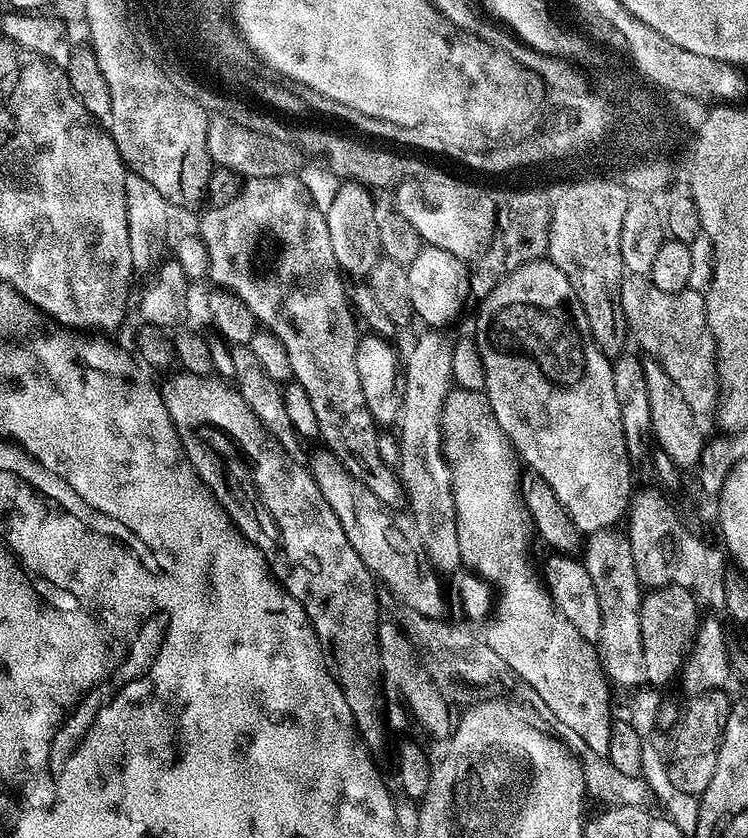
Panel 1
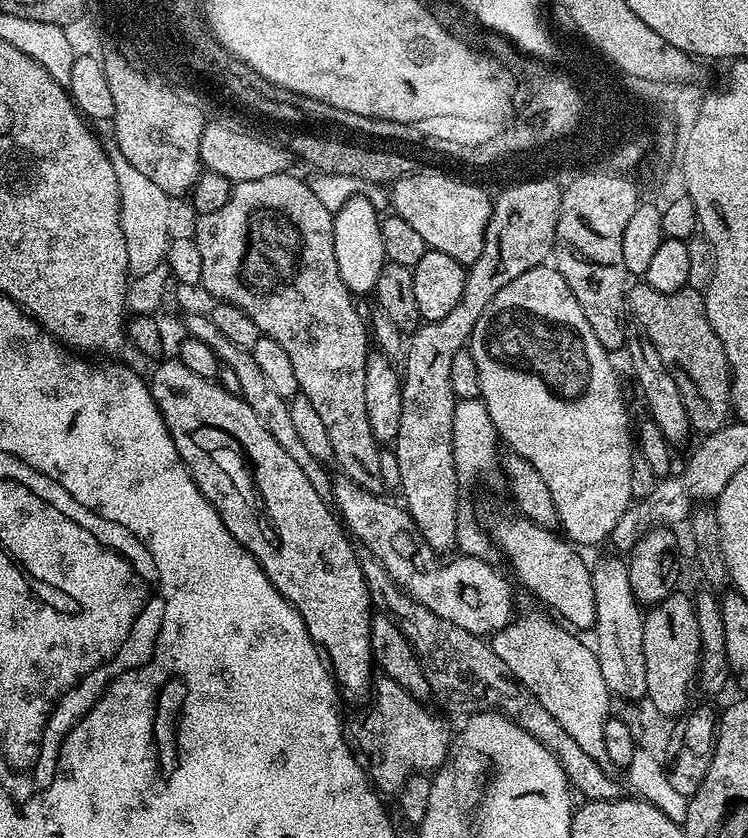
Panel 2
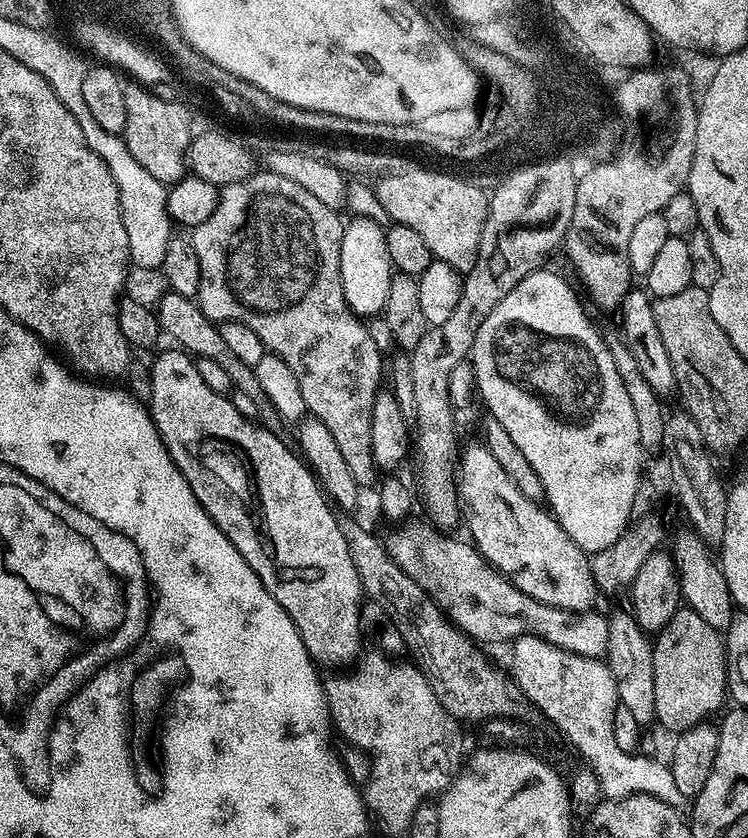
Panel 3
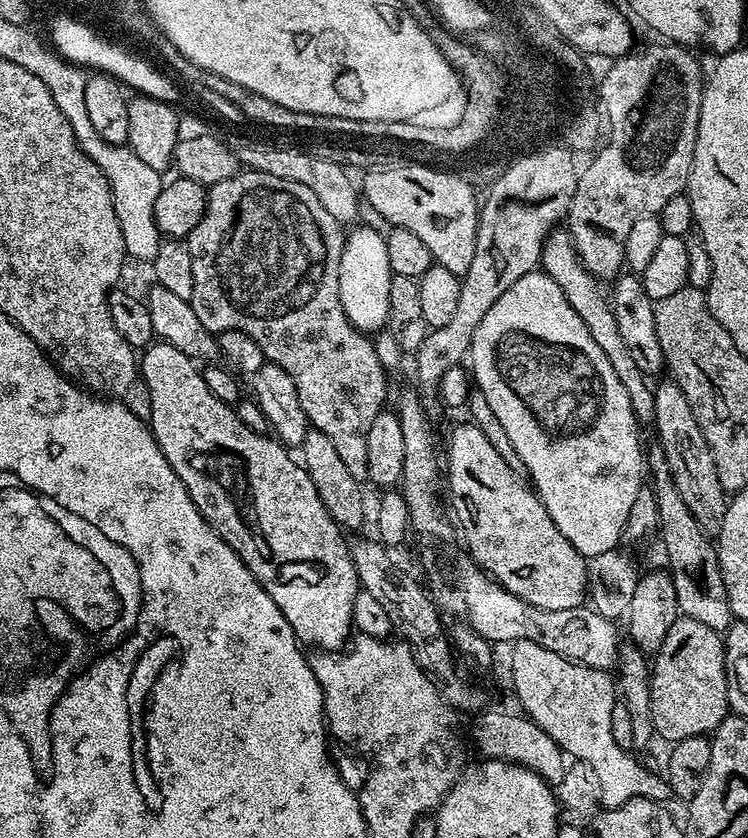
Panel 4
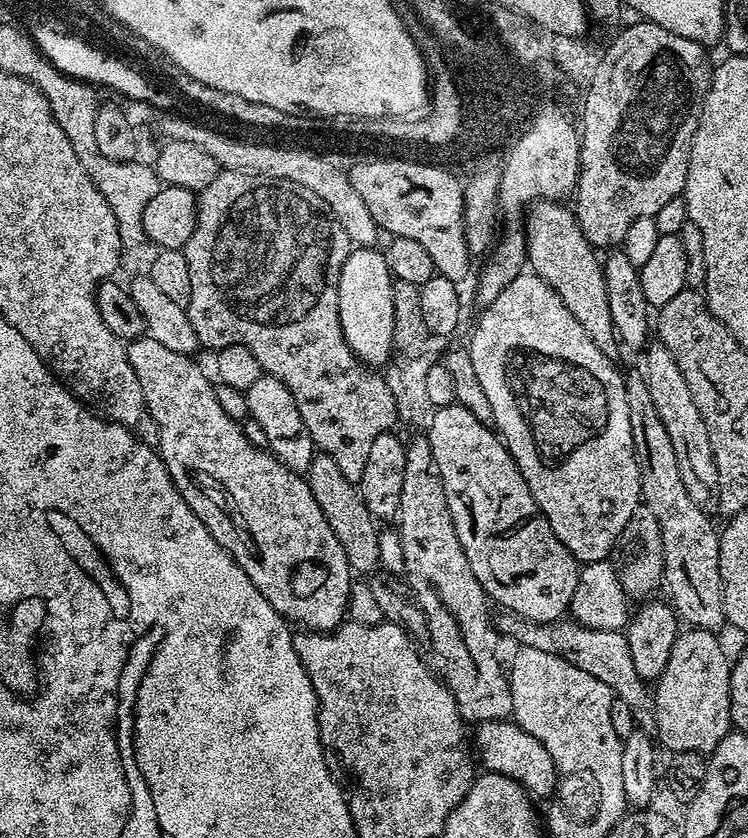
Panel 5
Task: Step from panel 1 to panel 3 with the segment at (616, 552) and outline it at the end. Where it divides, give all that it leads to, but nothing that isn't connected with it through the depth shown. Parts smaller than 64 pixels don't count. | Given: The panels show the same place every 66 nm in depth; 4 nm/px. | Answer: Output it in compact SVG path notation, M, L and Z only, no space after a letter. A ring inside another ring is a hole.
M631 611L616 612L607 617L608 651L606 663L616 683L616 698L619 707L634 714L634 722L648 726L656 719L654 710L654 660L652 640L640 629Z

